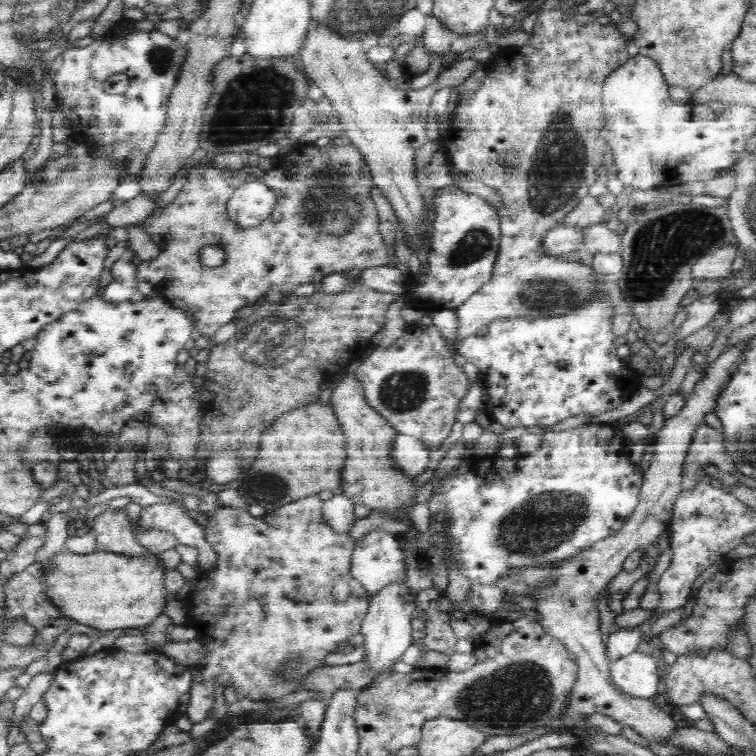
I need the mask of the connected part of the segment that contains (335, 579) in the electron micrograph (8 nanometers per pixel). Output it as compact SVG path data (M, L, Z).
M318 495L306 496L300 498L286 506L280 506L265 513L261 517L254 517L247 510L235 507L222 507L214 510L209 515L207 524L205 525L205 537L214 549L218 562L215 562L215 569L211 574L203 573L195 583L194 590L189 591L186 596L188 602L185 618L187 621L184 626L196 628L199 644L205 648L205 654L202 654L202 660L198 662L196 668L190 668L192 688L189 690L190 703L188 704L187 715L192 722L196 724L206 719L206 714L212 710L214 706L214 688L216 686L232 686L236 690L238 696L254 700L254 702L262 702L262 700L278 700L282 696L288 696L292 692L298 692L298 688L302 686L302 682L308 678L308 674L312 670L320 667L322 660L334 652L334 648L340 642L346 642L350 636L360 633L362 621L365 619L369 602L370 593L366 590L352 575L350 575L351 562L353 558L353 548L355 542L350 533L338 533L334 531L330 524L323 518L323 512L320 510L321 504Z

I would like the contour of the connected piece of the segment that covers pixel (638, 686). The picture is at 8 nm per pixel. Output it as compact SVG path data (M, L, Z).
M633 652L609 662L612 682L626 694L645 699L658 699L658 660L655 654Z

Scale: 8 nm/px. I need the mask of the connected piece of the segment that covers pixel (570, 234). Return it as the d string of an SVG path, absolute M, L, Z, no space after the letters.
M559 226L548 230L541 240L541 246L548 256L570 253L583 249L584 228Z

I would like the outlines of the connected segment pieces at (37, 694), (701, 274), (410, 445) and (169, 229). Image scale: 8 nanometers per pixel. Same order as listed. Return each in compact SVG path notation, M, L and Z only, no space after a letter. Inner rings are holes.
M55 671L40 672L34 675L29 684L24 687L24 693L14 702L15 710L12 720L16 722L18 727L26 717L30 717L29 713L32 708L43 698L43 694L49 689Z
M725 245L722 248L704 253L692 267L694 285L703 280L722 281L735 274L732 272L732 261L736 258L736 246Z
M397 434L394 444L395 464L403 474L422 475L428 468L430 452L433 448L423 446L416 438Z
M341 134L341 136L332 139L326 146L322 147L316 147L313 144L297 144L288 154L281 158L275 157L273 159L273 167L271 169L268 168L268 170L260 169L258 163L233 170L214 168L210 162L207 165L196 166L188 171L187 179L176 198L164 208L154 211L144 220L143 230L149 235L160 235L163 238L163 249L155 259L142 261L137 266L137 279L139 282L150 282L153 286L153 292L162 296L174 306L190 310L198 321L199 330L197 334L202 334L209 338L214 336L218 329L234 321L236 310L240 310L242 306L252 304L254 300L264 296L271 288L278 288L278 290L282 290L285 293L293 293L301 284L320 282L331 272L340 272L352 268L363 270L368 267L379 267L388 265L392 260L394 248L386 246L383 241L378 211L374 201L370 199L370 188L372 188L373 184L373 176L370 174L371 168L366 165L364 156L350 142L350 139L345 134ZM204 246L217 246L225 250L226 260L224 264L215 267L202 265L200 250Z

